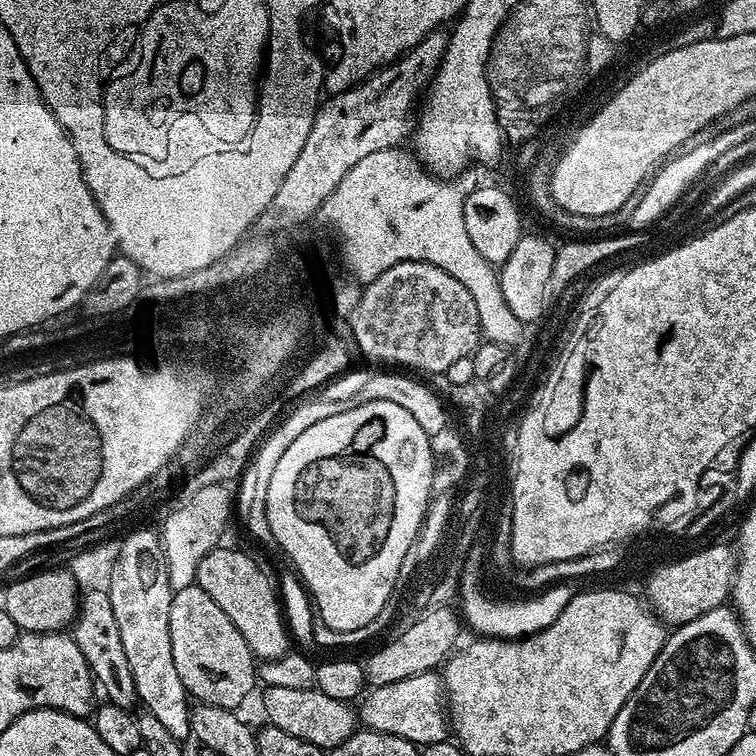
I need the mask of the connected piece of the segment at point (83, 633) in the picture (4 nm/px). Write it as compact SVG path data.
M90 589L81 595L80 606L70 634L78 642L78 650L82 650L82 658L86 658L103 695L104 692L108 695L105 696L107 703L135 709L138 701L134 674L130 674L130 662L126 662L126 649L122 647L118 621L114 618L114 605L111 604L107 591Z

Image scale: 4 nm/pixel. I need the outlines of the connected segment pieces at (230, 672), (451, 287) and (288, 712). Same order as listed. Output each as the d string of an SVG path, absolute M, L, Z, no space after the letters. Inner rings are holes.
M195 582L172 593L170 602L170 650L174 650L174 666L178 669L178 678L186 686L189 697L201 704L213 704L219 708L239 709L239 704L258 684L258 660L252 655L250 646L239 632L230 617L222 612L205 590Z
M420 260L395 263L374 282L365 285L351 328L355 349L368 359L376 362L388 360L436 376L444 373L452 362L473 354L482 340L478 308L466 286L441 267Z
M286 686L265 687L264 720L278 726L278 730L286 730L286 734L294 734L294 738L302 738L306 742L314 742L314 746L331 750L346 742L358 728L358 712L347 700L329 698L320 689L313 686L306 690L293 690Z

